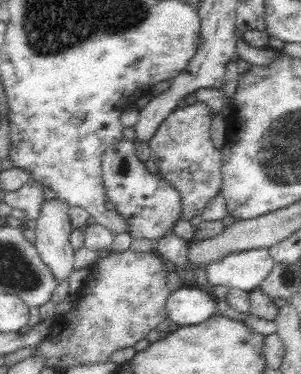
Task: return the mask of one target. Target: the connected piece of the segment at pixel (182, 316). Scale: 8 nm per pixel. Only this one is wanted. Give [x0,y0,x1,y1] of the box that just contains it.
[166,285,217,326]

